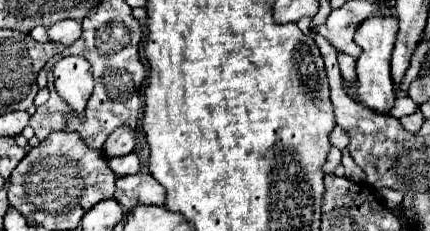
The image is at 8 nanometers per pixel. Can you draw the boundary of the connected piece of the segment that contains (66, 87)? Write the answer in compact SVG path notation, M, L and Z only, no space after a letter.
M81 56L61 58L53 66L55 90L63 100L67 100L77 114L83 114L85 104L93 92L91 64Z

